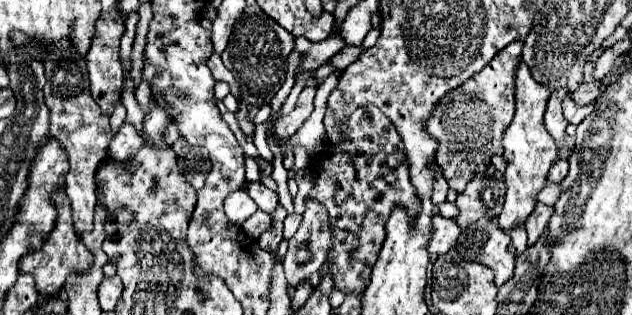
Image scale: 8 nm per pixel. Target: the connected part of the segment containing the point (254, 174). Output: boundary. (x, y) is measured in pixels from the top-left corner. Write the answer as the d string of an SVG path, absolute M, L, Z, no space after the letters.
M244 156L245 162L245 171L246 171L246 180L248 182L260 182L260 170L256 161L248 156Z

